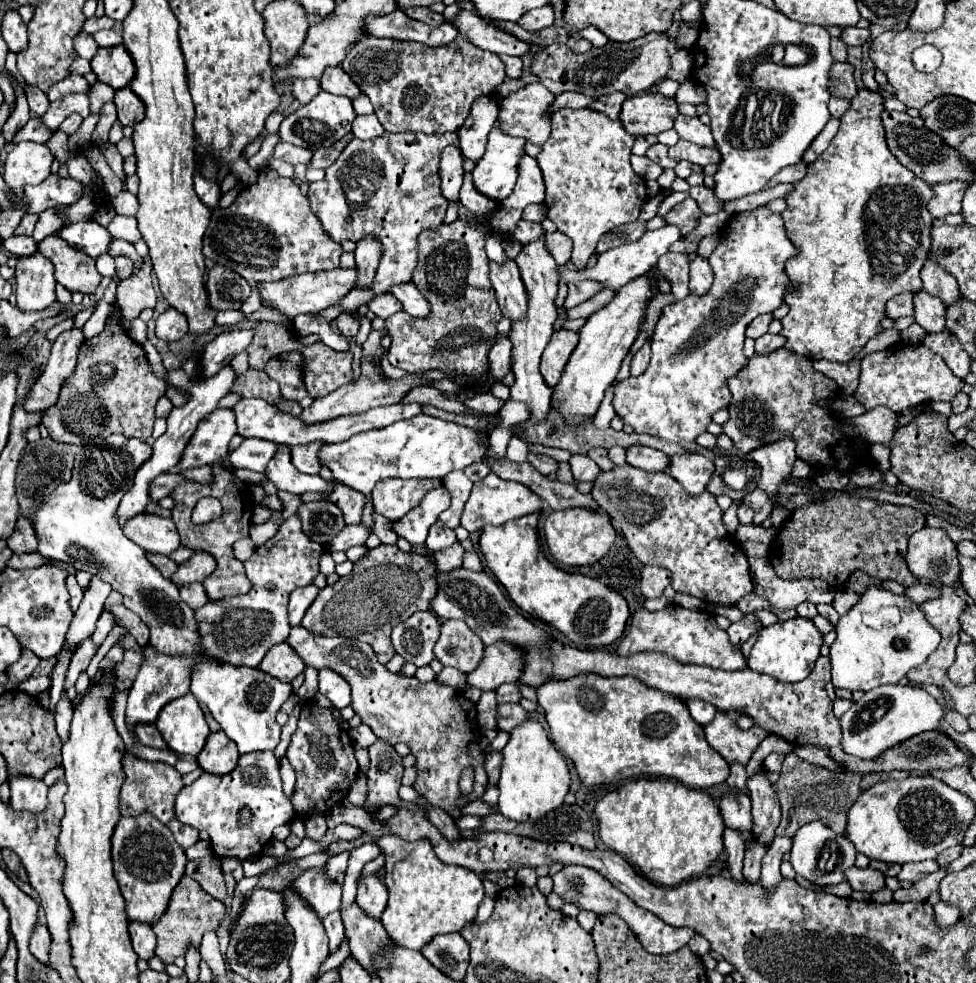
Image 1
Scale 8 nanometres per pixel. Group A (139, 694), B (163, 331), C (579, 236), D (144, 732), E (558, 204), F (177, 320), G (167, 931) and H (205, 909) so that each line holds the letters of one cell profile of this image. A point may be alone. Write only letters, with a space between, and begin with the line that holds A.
A
B F
C E
D
G H

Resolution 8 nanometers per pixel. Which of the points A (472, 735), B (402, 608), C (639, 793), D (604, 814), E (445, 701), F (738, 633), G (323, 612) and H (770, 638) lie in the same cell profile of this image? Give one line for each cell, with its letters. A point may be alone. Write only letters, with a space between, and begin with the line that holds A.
A E
B G
C D
F
H

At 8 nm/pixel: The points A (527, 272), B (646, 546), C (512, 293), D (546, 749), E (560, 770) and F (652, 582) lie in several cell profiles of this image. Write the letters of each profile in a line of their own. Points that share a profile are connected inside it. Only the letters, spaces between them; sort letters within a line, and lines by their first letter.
A
B
C
D E
F

